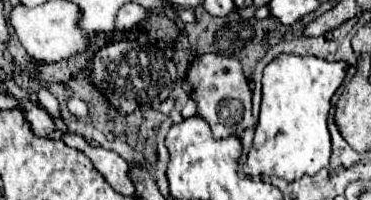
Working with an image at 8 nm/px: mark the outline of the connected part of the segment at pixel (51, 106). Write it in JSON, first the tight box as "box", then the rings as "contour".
{"box":[38,88,60,118],"contour":[[[40,88],[38,90],[38,100],[44,104],[44,108],[50,112],[50,116],[54,118],[60,118],[60,110],[58,110],[58,100],[46,90],[46,88]]]}

